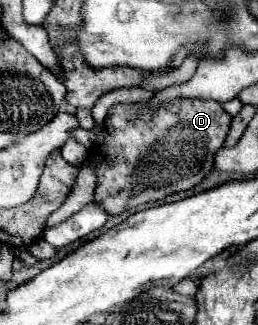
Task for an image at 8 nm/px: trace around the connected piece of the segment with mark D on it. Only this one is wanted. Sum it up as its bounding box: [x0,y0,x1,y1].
[95,99,231,215]

